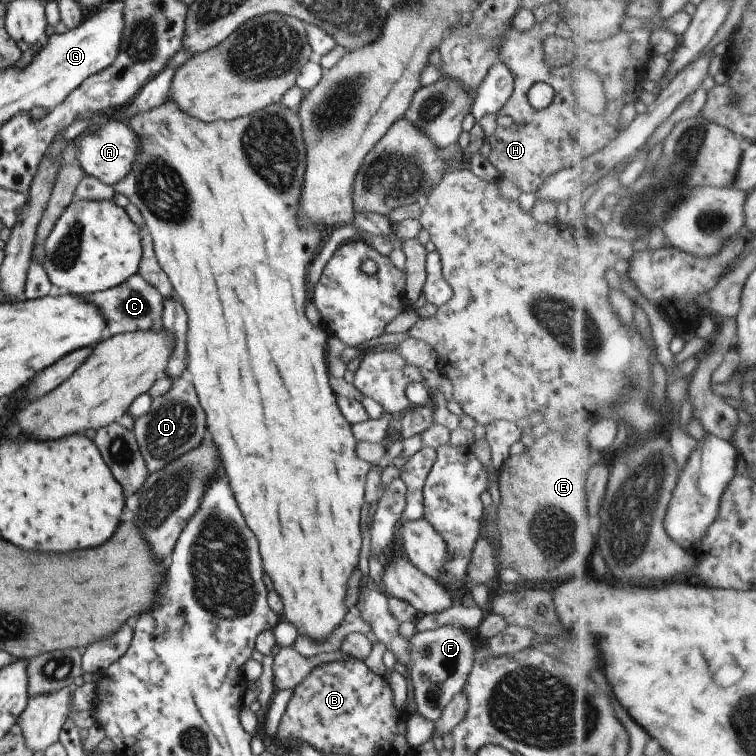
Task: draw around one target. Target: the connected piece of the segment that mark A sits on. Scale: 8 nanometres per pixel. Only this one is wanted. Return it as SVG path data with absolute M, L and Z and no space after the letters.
M104 118L100 121L101 124L93 132L87 132L85 129L73 138L73 144L77 146L75 162L85 175L93 176L99 182L111 186L131 170L131 164L139 152L139 138L124 121L113 118Z

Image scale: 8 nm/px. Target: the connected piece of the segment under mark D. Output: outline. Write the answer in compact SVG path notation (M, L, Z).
M186 370L181 372L179 378L173 380L171 388L163 396L152 399L149 411L134 419L132 428L148 474L195 450L203 440L205 430L205 414Z

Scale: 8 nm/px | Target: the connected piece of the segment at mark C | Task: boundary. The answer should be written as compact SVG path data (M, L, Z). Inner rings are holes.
M138 273L133 274L133 276L130 276L125 282L119 283L117 286L92 294L77 295L76 297L83 298L85 302L95 306L103 314L105 328L109 330L111 336L135 332L135 330L141 330L141 332L149 330L153 326L153 322L159 320L164 300L161 294L148 282L145 282Z

